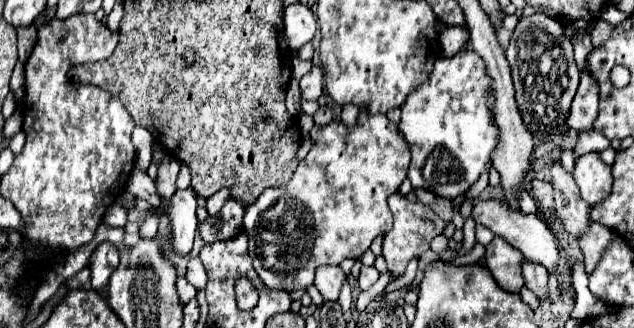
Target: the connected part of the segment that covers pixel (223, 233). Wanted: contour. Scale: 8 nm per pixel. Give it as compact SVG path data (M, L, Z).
M227 200L219 212L219 226L213 228L201 228L201 236L205 242L213 240L229 240L229 236L235 236L241 228L245 208L237 200Z

